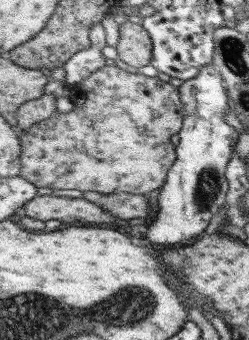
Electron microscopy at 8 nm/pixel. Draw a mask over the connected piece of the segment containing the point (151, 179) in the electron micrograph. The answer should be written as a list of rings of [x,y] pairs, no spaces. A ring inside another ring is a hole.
[[[104,66],[85,82],[67,90],[74,108],[66,114],[56,112],[49,120],[37,123],[20,134],[22,170],[20,175],[38,188],[95,191],[102,195],[130,193],[146,195],[159,191],[168,180],[176,162],[177,145],[172,137],[180,134],[185,118],[184,101],[179,88],[160,78],[132,74],[122,68]]]

